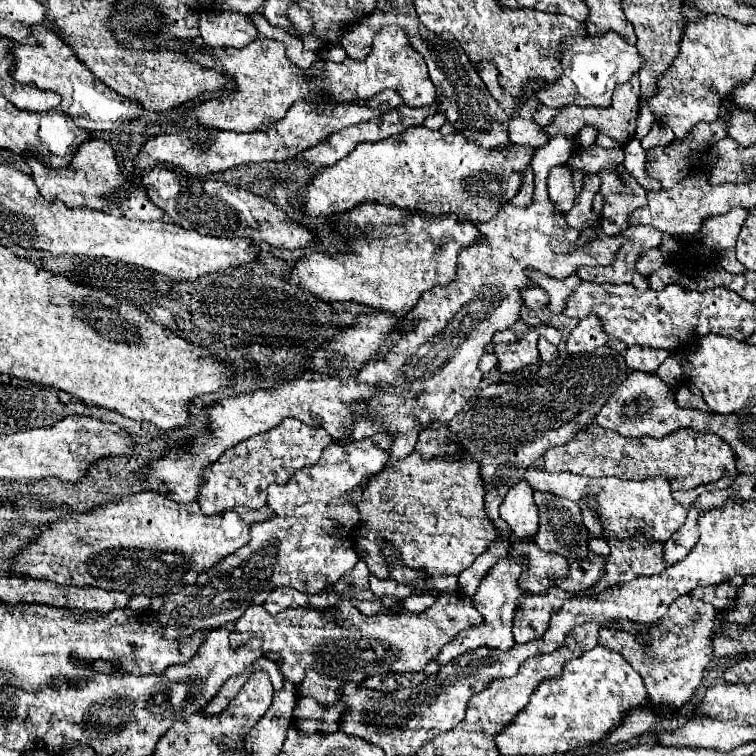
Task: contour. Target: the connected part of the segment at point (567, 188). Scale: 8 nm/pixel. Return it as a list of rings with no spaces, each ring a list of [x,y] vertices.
[[[557,165],[549,173],[549,197],[561,212],[567,213],[575,202],[573,175],[569,175],[569,167]]]

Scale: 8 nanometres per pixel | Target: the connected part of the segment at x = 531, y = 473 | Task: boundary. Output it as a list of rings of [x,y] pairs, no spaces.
[[[529,469],[525,473],[525,481],[533,489],[541,492],[550,492],[565,499],[571,499],[575,503],[583,501],[595,501],[597,515],[601,517],[603,533],[599,539],[631,539],[637,535],[643,535],[651,543],[665,543],[681,523],[685,523],[687,509],[681,507],[673,499],[673,489],[669,485],[669,479],[665,477],[651,477],[645,481],[627,481],[617,477],[601,477],[601,479],[589,479],[583,475],[569,475],[569,473],[547,473],[539,469]]]

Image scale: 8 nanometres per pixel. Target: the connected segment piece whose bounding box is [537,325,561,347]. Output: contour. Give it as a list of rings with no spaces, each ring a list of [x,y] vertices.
[[[541,325],[537,331],[541,331],[541,335],[543,335],[547,341],[551,341],[555,347],[561,345],[561,331],[559,331],[559,329],[547,325]]]

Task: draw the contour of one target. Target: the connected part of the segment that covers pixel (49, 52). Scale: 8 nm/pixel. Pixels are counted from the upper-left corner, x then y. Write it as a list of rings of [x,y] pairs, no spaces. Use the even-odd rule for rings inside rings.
[[[37,27],[33,31],[37,35],[39,45],[21,45],[13,41],[13,61],[17,61],[13,77],[19,83],[31,83],[45,91],[55,91],[63,99],[63,113],[69,115],[79,127],[85,127],[87,131],[109,131],[119,127],[121,123],[129,123],[141,117],[141,107],[137,101],[117,95],[113,89],[105,87],[87,67],[83,61],[77,59],[75,51],[65,45],[65,41],[47,27]]]

